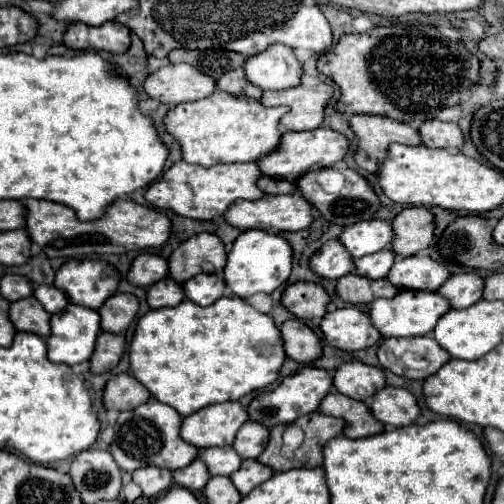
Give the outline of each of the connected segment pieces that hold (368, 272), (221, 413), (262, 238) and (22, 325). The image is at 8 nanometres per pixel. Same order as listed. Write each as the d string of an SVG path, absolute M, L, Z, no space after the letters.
M380 250L380 254L368 254L364 258L354 260L356 274L360 274L364 278L370 278L370 280L386 278L394 260L396 260L396 254L392 250Z
M240 402L210 404L182 420L182 440L198 448L232 445L238 428L248 420Z
M244 230L236 238L232 250L228 252L224 280L234 296L248 300L256 292L270 294L278 286L282 286L290 276L290 268L292 268L292 248L282 236L264 230Z
M34 296L10 304L10 322L20 332L32 332L46 338L50 330L48 318L50 314L40 306L40 302L36 302Z

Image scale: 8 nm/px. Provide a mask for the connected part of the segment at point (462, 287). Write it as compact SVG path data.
M472 272L450 276L438 290L450 302L450 308L468 308L482 298L484 280Z

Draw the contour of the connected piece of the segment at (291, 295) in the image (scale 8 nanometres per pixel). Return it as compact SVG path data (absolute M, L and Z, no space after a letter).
M296 282L282 292L282 306L302 320L322 318L328 302L330 298L324 288L312 282Z

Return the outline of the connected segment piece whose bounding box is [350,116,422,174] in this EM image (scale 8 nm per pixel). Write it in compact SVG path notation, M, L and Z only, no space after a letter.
M352 116L350 128L360 138L358 152L356 152L356 164L372 174L376 174L388 156L388 146L398 144L410 144L420 146L422 136L416 128L388 120L388 116Z

